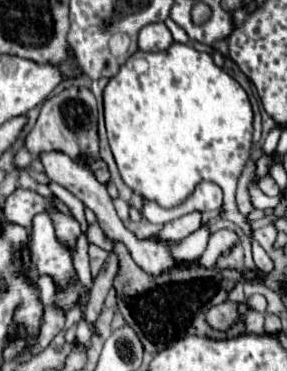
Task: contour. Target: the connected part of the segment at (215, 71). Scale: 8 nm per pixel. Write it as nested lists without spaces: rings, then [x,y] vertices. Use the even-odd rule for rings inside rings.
[[[173,43],[167,51],[161,51],[161,53],[143,53],[143,51],[137,51],[123,67],[121,71],[111,77],[109,85],[105,87],[103,91],[103,107],[105,107],[105,125],[107,125],[107,137],[109,137],[109,145],[111,145],[111,151],[113,151],[113,157],[115,157],[115,163],[119,167],[119,173],[123,177],[123,181],[141,197],[145,199],[153,199],[157,201],[161,207],[177,207],[181,205],[193,191],[195,187],[201,183],[201,181],[211,181],[211,183],[217,183],[225,195],[225,211],[233,209],[235,205],[235,191],[237,191],[237,181],[249,161],[249,151],[251,151],[251,139],[253,139],[253,109],[251,109],[251,103],[249,103],[249,97],[247,93],[243,91],[243,87],[233,79],[229,77],[223,69],[219,69],[215,63],[213,63],[213,57],[209,53],[199,53],[197,49],[193,49],[191,45],[183,45],[183,43]],[[137,59],[145,59],[147,61],[147,71],[145,73],[137,73],[133,63]]]

